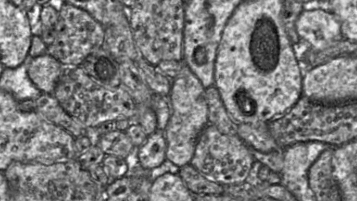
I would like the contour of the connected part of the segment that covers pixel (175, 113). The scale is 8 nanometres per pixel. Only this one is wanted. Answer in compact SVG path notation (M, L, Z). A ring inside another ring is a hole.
M184 65L178 76L172 81L170 109L170 119L164 131L167 143L166 158L181 168L190 164L197 139L208 124L205 88L187 65Z

